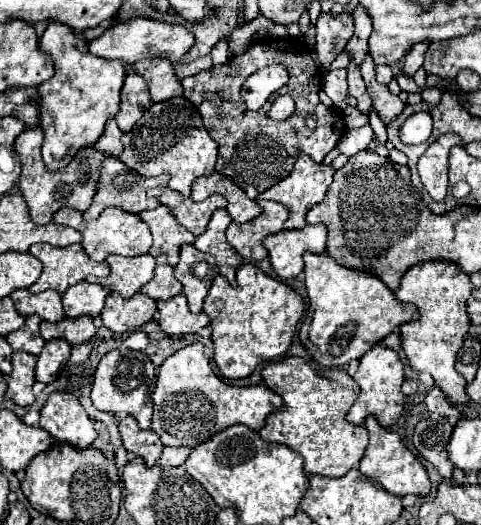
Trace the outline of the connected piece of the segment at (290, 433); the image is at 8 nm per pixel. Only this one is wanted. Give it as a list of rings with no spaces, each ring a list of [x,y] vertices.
[[[292,356],[268,362],[262,370],[262,380],[284,400],[280,410],[272,412],[266,426],[260,430],[264,442],[280,442],[296,450],[304,458],[308,474],[342,478],[360,462],[368,444],[368,432],[364,426],[346,422],[346,414],[358,398],[358,384],[346,370],[318,368],[298,356]]]

